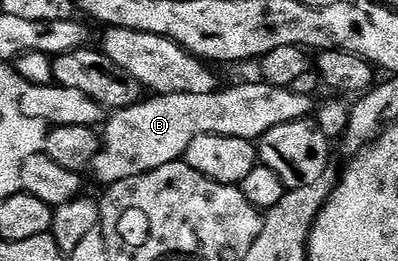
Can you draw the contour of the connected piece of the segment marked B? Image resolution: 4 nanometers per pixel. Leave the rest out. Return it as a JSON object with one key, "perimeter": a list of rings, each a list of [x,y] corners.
{"perimeter":[[[263,82],[240,84],[237,88],[210,94],[152,94],[141,99],[139,104],[115,109],[103,121],[100,151],[92,159],[90,172],[96,175],[101,186],[117,184],[181,159],[190,142],[202,134],[233,136],[256,142],[266,134],[266,130],[274,130],[274,126],[309,119],[314,112],[312,102],[312,96],[298,94],[291,87],[279,88]]]}

